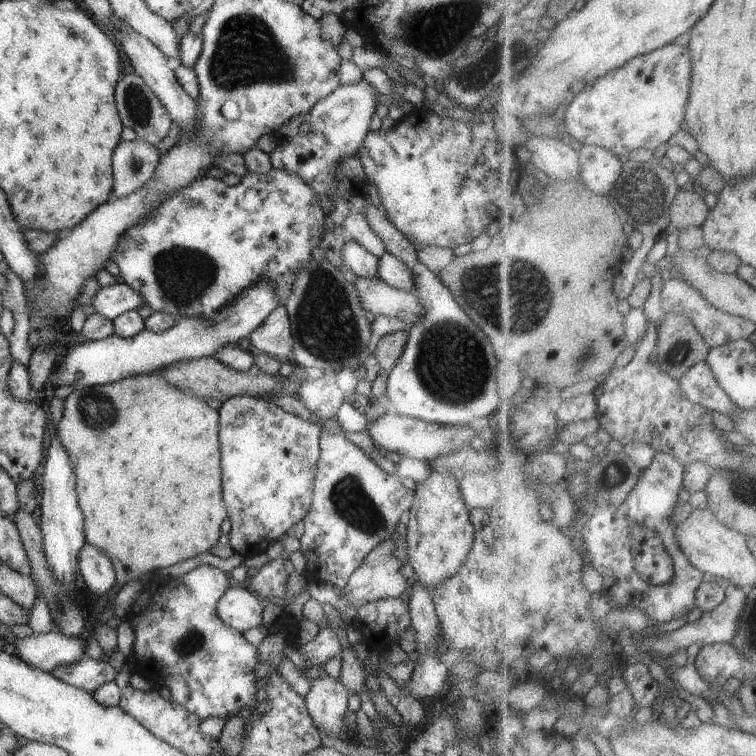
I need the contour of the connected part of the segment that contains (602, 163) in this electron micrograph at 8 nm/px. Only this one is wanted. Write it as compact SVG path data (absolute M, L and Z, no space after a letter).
M583 145L581 161L582 179L596 193L610 194L620 180L625 167L620 156L598 145Z

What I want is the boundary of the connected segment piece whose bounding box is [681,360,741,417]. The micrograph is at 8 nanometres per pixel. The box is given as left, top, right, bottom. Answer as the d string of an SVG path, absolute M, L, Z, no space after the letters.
M707 360L691 368L681 381L685 393L696 404L703 404L711 411L734 417L741 408L722 386Z

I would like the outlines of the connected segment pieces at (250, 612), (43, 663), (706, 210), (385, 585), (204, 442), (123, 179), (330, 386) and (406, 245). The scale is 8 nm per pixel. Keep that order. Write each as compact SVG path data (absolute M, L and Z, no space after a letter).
M232 583L217 602L217 615L239 633L262 624L264 601L252 593L246 586Z
M60 630L32 633L25 639L16 638L16 655L34 668L50 672L57 666L77 663L85 657L86 641L66 635Z
M690 186L683 187L673 204L673 226L680 230L691 226L702 227L710 213L710 206L704 196L694 192Z
M397 533L387 541L380 543L366 556L363 564L350 575L345 587L341 590L341 593L347 598L348 602L352 603L356 608L372 601L376 602L388 598L398 599L400 594L406 590L406 583L410 580L405 579L399 573L399 569L402 566L394 555L394 540Z
M152 373L135 377L124 377L115 383L98 385L92 388L76 387L64 400L64 411L57 423L57 434L62 446L73 461L77 485L77 499L83 512L83 531L86 543L103 550L112 561L117 574L116 588L121 589L127 582L138 580L141 575L147 575L172 566L177 562L184 562L194 558L201 552L208 552L222 535L220 525L227 516L223 503L221 487L221 452L219 445L219 412L212 409L206 399L180 390L170 384L163 376Z
M140 138L120 141L114 150L112 198L137 191L154 174L159 158L157 145Z
M336 371L324 372L317 379L308 379L300 384L299 390L296 392L296 397L302 399L304 404L315 414L318 424L322 425L326 420L332 418L338 412L338 409L344 404L346 392L340 389L336 383Z
M369 202L364 216L372 230L382 239L386 253L401 260L413 272L413 292L423 304L422 318L407 329L407 341L396 361L388 372L386 395L396 408L398 415L419 418L420 420L443 425L483 424L485 418L498 408L504 408L510 402L500 395L496 384L497 358L493 344L486 333L464 312L450 289L435 272L426 268L417 257L418 247L414 246L373 204Z

